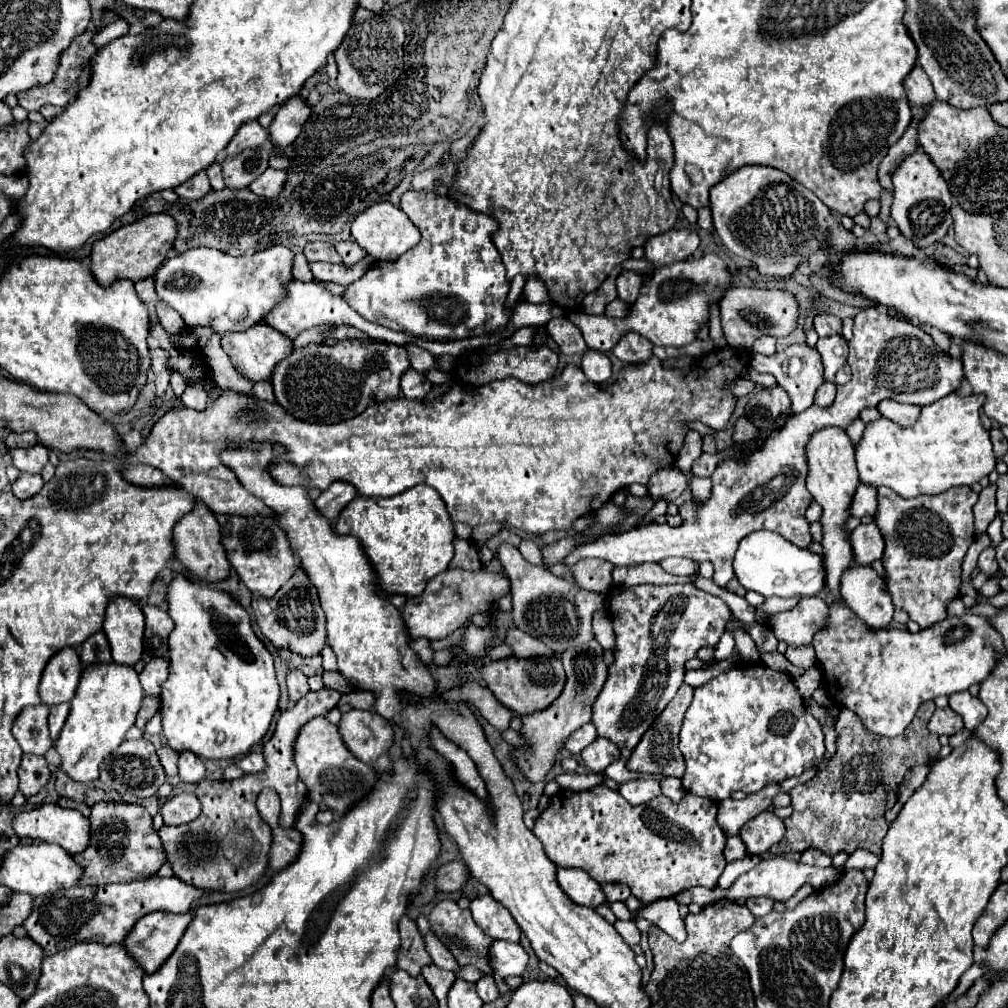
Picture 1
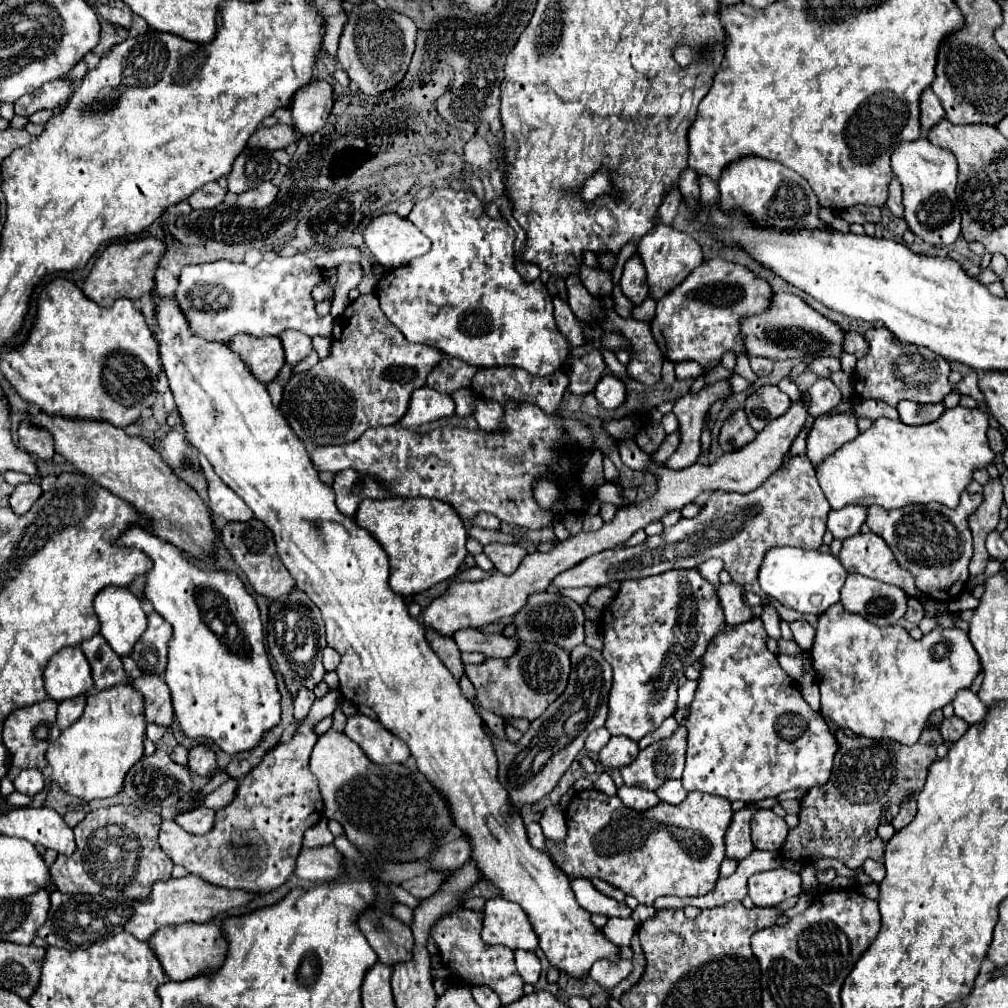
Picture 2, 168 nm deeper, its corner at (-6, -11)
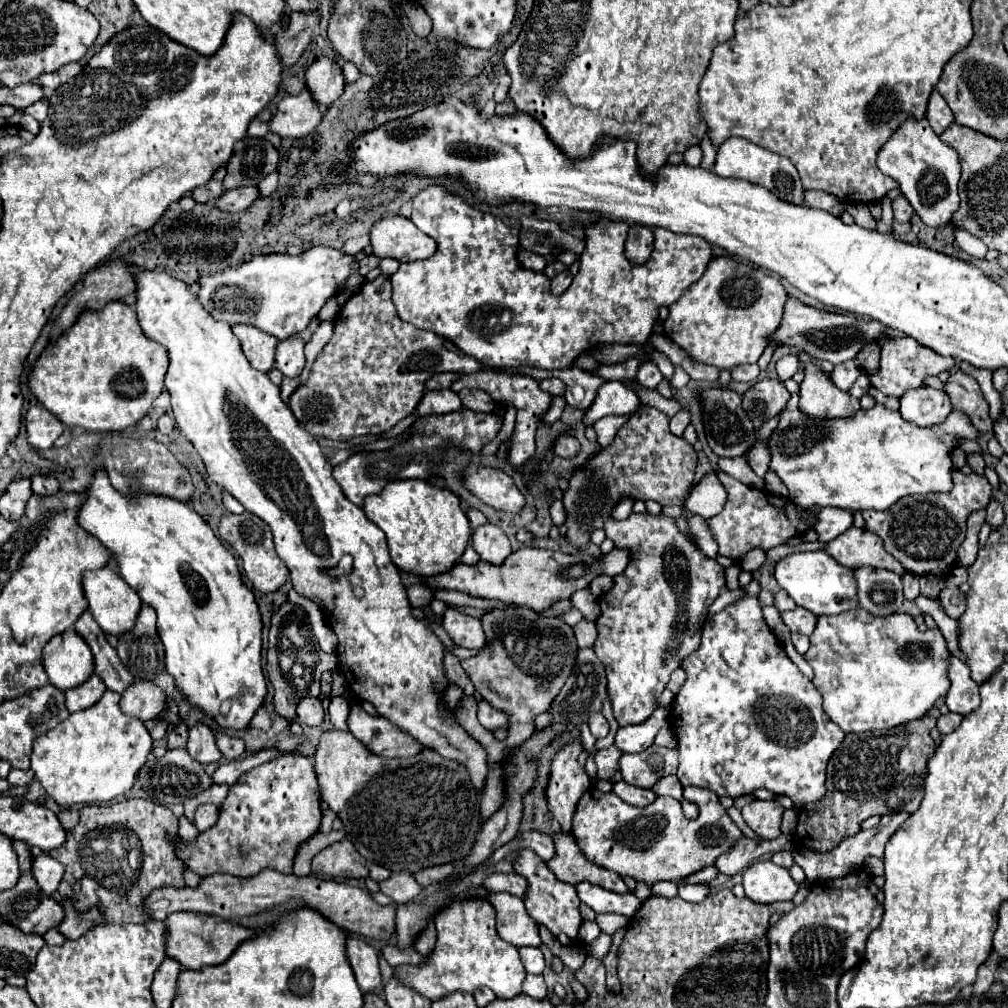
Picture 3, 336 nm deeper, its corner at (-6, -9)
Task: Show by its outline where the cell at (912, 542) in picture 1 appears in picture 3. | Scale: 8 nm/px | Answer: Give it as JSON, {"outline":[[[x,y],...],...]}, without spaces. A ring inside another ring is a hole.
{"outline":[[[954,470],[952,480],[954,488],[948,494],[912,494],[884,512],[862,512],[866,528],[878,534],[884,542],[886,552],[890,552],[904,566],[904,570],[908,570],[914,576],[932,574],[946,578],[948,570],[956,566],[956,556],[958,548],[964,542],[968,516],[974,510],[986,508],[992,498],[992,486],[984,476],[964,476],[960,470]]]}

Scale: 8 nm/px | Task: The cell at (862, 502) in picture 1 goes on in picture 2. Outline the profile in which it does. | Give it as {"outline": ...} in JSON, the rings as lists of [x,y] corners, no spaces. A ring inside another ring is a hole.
{"outline":[[[844,506],[840,510],[830,510],[828,530],[836,540],[846,540],[860,532],[860,526],[866,522],[866,508]]]}

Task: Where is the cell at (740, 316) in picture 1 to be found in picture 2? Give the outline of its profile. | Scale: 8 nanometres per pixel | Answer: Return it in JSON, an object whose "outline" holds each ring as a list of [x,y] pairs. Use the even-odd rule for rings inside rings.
{"outline":[[[776,294],[766,314],[750,316],[742,322],[742,336],[750,356],[764,356],[770,360],[788,360],[788,358],[820,358],[832,356],[840,358],[844,352],[844,330],[812,310],[802,298],[794,294]]]}

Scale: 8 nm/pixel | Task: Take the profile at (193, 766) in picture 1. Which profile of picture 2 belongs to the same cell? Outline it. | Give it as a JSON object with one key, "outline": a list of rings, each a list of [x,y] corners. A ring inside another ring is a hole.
{"outline":[[[194,746],[188,754],[188,766],[200,776],[210,776],[216,770],[216,752],[212,750],[212,746]]]}

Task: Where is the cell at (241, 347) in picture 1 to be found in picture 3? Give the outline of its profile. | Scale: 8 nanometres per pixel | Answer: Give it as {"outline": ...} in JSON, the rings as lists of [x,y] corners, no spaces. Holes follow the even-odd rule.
{"outline":[[[246,324],[232,326],[232,332],[238,336],[248,362],[256,370],[270,372],[274,368],[274,354],[276,354],[276,344],[278,344],[276,338]]]}

